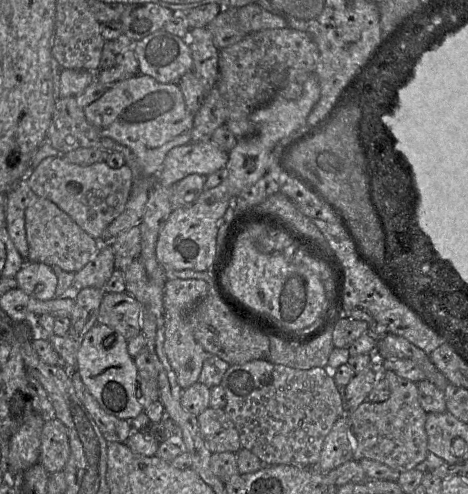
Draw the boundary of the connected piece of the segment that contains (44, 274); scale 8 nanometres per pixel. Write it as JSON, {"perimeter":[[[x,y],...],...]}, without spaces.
{"perimeter":[[[25,260],[15,278],[18,288],[38,300],[48,301],[56,297],[58,278],[47,264]]]}

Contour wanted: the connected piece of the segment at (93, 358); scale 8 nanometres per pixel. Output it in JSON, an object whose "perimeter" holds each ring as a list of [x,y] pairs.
{"perimeter":[[[97,322],[85,334],[77,354],[77,371],[91,395],[107,413],[119,419],[132,420],[144,411],[144,407],[140,403],[141,390],[138,383],[138,369],[134,358],[128,352],[128,341],[112,328]]]}

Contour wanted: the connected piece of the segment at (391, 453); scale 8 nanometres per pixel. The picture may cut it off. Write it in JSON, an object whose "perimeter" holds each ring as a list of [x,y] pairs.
{"perimeter":[[[391,370],[380,372],[390,387],[389,399],[380,403],[366,400],[354,411],[345,413],[354,441],[354,459],[375,460],[400,473],[416,469],[429,452],[425,430],[427,412],[419,403],[417,384],[398,376]]]}

